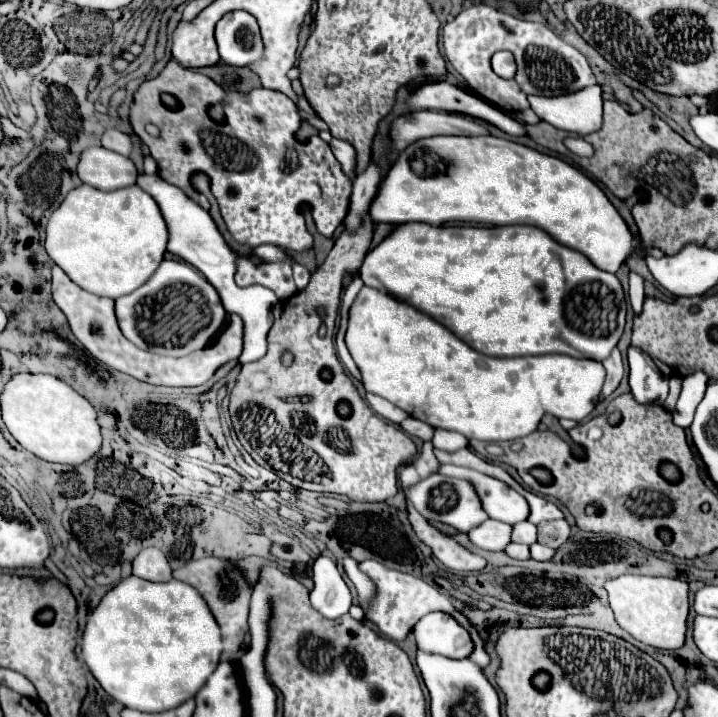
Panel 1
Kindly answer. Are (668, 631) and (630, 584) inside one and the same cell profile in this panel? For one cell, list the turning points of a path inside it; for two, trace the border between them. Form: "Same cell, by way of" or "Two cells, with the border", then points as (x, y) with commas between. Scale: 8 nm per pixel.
Same cell, by way of (644, 610)

